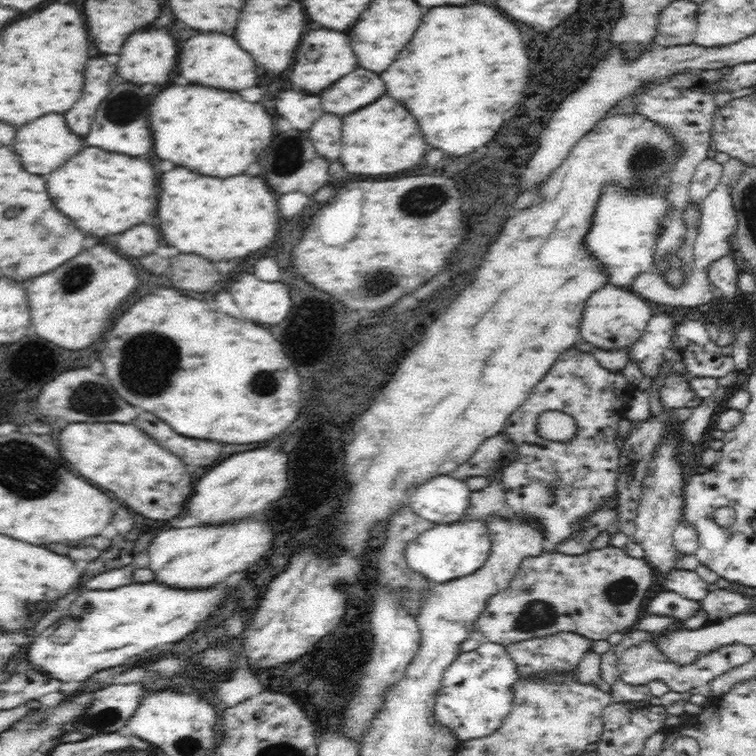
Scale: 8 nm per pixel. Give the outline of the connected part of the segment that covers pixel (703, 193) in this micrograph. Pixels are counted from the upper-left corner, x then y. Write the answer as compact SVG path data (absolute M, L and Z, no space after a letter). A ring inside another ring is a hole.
M706 157L696 168L692 187L689 190L690 204L701 206L701 202L716 189L723 176L723 165Z

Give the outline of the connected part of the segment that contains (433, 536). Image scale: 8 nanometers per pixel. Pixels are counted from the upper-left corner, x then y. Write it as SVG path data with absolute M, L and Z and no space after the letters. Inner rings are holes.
M490 518L464 521L460 520L450 524L432 524L432 530L422 531L406 546L404 557L408 568L412 569L423 580L435 583L446 583L451 580L474 574L484 566L490 556L492 539L486 527Z

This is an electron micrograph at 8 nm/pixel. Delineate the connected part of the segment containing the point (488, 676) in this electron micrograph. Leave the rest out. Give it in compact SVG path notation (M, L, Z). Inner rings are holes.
M481 642L480 647L472 652L460 653L452 665L444 672L441 688L435 698L434 717L440 727L449 730L460 742L482 738L492 734L502 725L512 708L512 686L519 680L518 666L514 665L505 646Z

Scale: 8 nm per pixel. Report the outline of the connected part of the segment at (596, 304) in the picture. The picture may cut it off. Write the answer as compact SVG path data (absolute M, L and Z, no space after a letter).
M607 284L590 295L581 317L579 334L583 342L595 348L622 350L634 344L646 328L656 308L648 301L638 297L634 292Z

